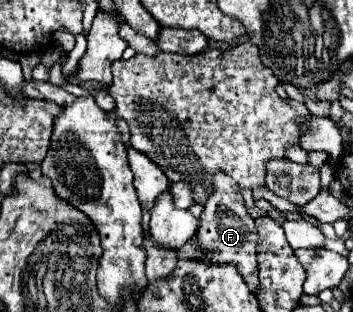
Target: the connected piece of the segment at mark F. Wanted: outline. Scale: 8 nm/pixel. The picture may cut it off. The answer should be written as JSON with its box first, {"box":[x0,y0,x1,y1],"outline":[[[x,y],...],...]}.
{"box":[195,176,259,296],"outline":[[[213,176],[213,196],[209,196],[205,210],[199,218],[199,228],[195,232],[197,246],[199,246],[199,258],[205,264],[233,264],[237,272],[245,278],[245,284],[253,292],[253,296],[259,296],[259,268],[257,268],[257,228],[255,220],[247,212],[243,194],[237,188],[235,180],[229,180],[229,176]]]}

